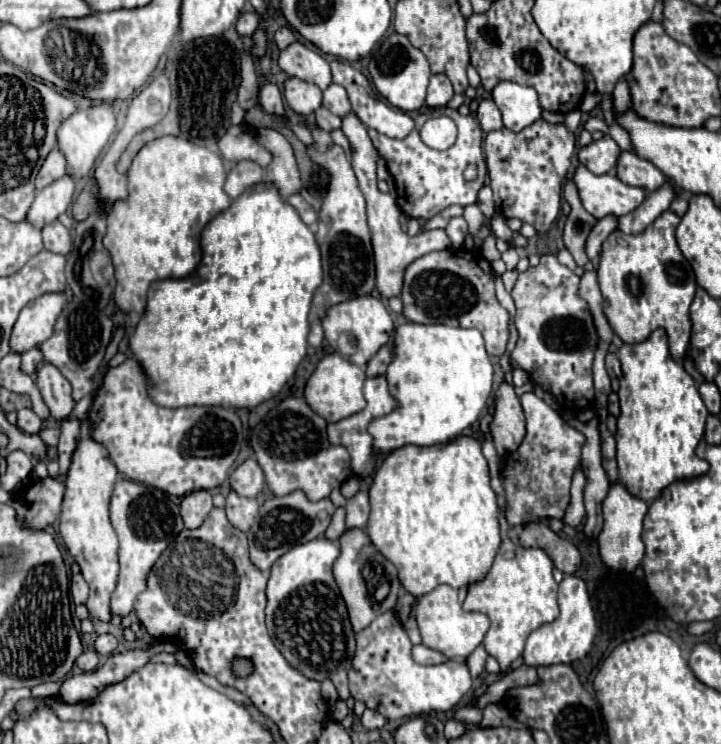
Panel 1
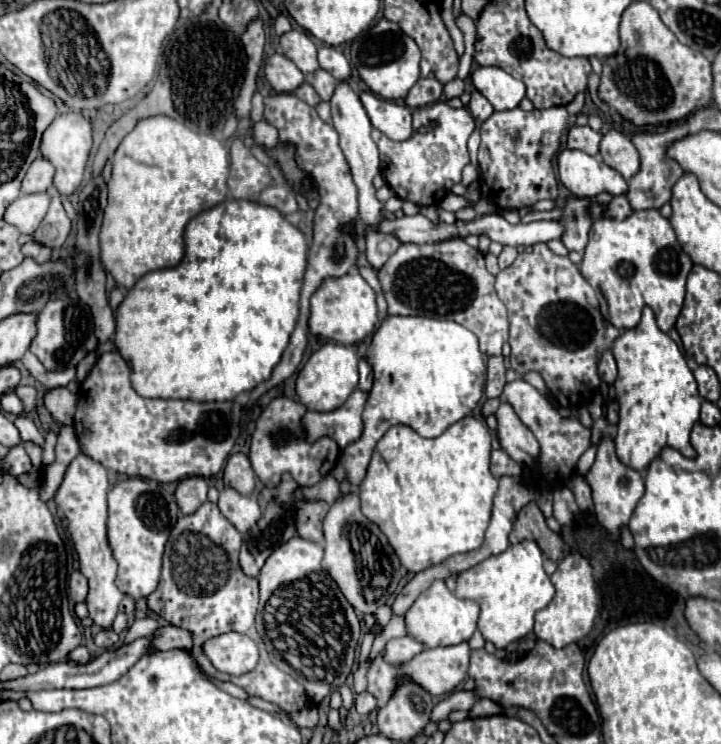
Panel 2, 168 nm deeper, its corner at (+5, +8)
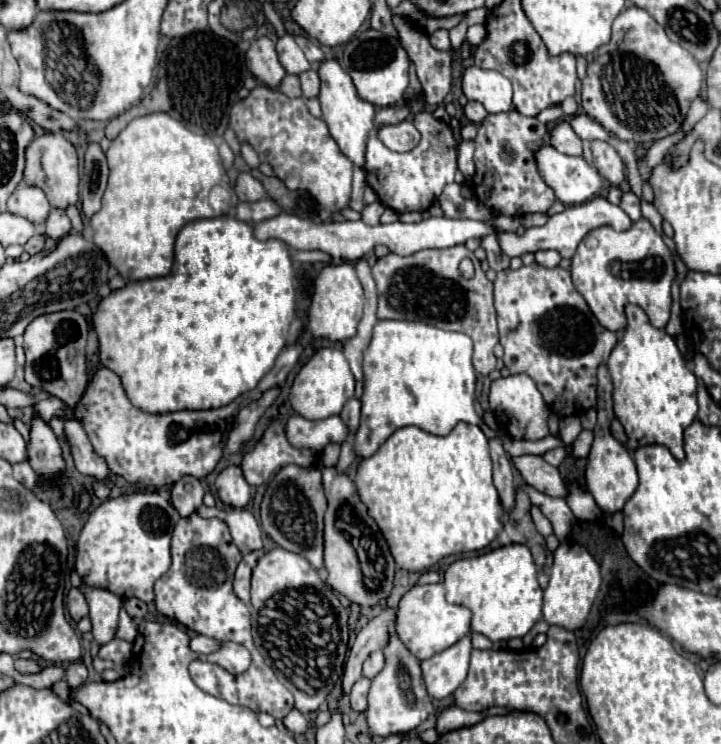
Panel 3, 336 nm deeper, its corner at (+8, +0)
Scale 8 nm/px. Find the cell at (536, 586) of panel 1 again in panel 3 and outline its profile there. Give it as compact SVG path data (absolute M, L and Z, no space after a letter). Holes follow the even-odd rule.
M508 545L494 549L482 557L454 561L444 573L446 601L464 605L472 611L472 631L482 633L490 641L508 641L514 637L524 637L542 619L542 589L536 579L536 565L532 553L526 545Z

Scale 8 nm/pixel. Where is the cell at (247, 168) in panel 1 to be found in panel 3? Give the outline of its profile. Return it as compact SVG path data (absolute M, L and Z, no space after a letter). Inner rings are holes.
M240 173L236 179L236 187L234 187L238 201L240 203L252 203L252 201L260 201L266 195L266 189L262 187L262 183L252 177L252 173Z

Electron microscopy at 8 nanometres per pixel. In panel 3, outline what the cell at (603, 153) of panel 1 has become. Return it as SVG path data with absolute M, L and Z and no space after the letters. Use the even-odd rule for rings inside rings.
M560 123L560 125L556 125L552 129L550 143L560 153L574 155L574 157L580 157L582 155L582 139L572 131L572 127L568 123Z

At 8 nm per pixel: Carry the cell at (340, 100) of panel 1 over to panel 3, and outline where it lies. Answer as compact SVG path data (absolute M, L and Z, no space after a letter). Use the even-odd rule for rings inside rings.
M312 67L310 71L304 71L300 75L300 83L302 83L302 93L304 93L306 99L318 97L318 93L320 93L320 77L318 77L316 67Z

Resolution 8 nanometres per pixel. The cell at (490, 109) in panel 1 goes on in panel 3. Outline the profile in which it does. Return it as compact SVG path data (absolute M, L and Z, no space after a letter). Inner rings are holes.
M470 101L466 107L464 107L464 115L466 115L466 119L470 121L470 123L482 123L484 121L484 117L488 115L486 113L486 109L484 109L484 105L482 103L476 103L476 101Z

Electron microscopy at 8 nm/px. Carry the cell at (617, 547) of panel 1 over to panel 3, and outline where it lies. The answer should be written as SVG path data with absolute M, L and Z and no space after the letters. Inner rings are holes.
M604 363L598 367L598 405L596 407L598 407L598 423L594 427L594 443L592 443L592 451L588 455L588 465L586 465L584 477L586 477L588 491L596 499L596 505L604 513L612 515L612 513L622 511L626 501L636 493L638 473L636 473L636 465L634 465L634 459L628 453L628 449L610 435L610 421L614 417L614 411L612 411L612 379L610 379L610 373L608 373Z

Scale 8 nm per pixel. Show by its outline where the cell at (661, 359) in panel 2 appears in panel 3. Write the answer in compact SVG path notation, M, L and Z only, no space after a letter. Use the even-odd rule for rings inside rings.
M626 305L628 325L622 339L610 353L608 371L614 381L614 413L626 431L628 451L644 445L666 445L670 453L682 461L684 431L698 413L696 377L686 367L676 341L662 329L650 325L648 315L638 305Z

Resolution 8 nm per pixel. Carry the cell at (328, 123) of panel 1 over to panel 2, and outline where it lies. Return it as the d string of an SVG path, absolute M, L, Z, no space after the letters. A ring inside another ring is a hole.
M305 81L303 85L299 85L299 89L295 89L295 95L299 97L299 99L303 99L305 103L309 103L309 105L317 105L321 99L319 99L319 95L315 93L315 89L311 89L311 85Z

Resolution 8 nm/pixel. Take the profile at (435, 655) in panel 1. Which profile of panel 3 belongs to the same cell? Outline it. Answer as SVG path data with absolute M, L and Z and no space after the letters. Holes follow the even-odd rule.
M376 651L376 653L372 653L372 655L364 661L362 675L364 675L364 677L368 677L368 679L372 679L372 677L376 677L376 675L384 669L384 665L386 665L384 651Z

